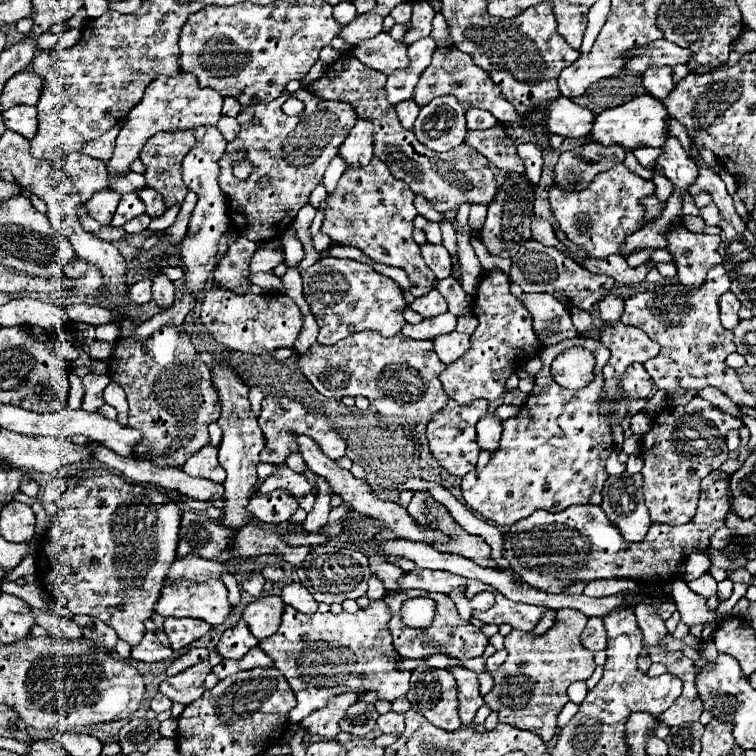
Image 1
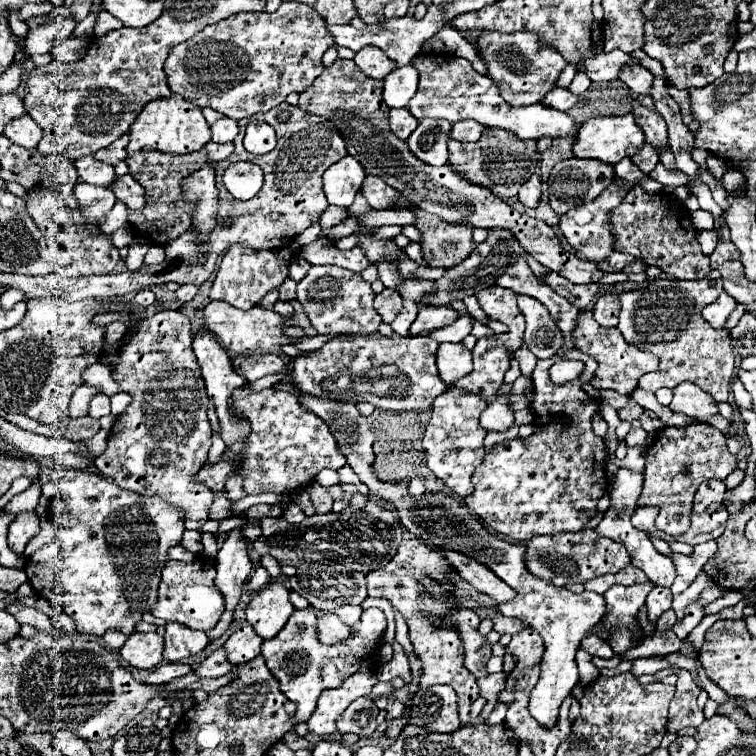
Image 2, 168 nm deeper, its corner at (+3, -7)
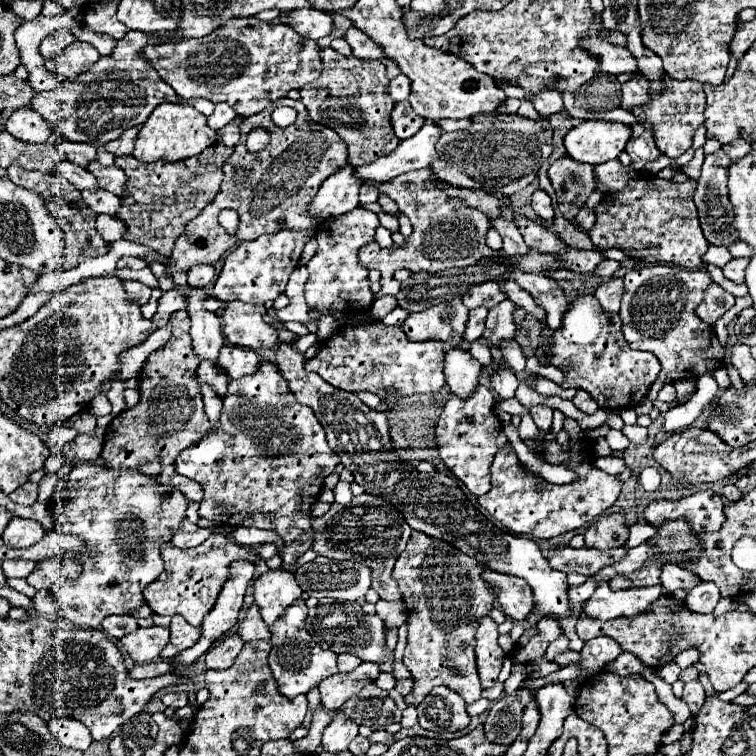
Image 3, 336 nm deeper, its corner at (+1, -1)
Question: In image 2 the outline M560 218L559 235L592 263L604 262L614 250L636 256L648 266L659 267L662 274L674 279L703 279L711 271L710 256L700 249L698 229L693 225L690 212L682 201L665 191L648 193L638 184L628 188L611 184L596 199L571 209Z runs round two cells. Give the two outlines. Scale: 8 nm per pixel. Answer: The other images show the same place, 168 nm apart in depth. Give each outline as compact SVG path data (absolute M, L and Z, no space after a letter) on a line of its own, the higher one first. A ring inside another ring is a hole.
M611 184L593 201L571 209L560 217L559 235L564 236L569 245L572 245L587 261L595 264L604 262L604 259L612 254L614 245L613 234L610 231L609 212L621 204L627 190L628 188L620 188L618 185Z
M631 185L621 204L609 212L609 224L614 251L636 256L648 266L659 267L662 274L674 279L698 280L711 271L710 256L700 249L698 229L693 225L690 212L672 194L665 191L648 193L641 185Z

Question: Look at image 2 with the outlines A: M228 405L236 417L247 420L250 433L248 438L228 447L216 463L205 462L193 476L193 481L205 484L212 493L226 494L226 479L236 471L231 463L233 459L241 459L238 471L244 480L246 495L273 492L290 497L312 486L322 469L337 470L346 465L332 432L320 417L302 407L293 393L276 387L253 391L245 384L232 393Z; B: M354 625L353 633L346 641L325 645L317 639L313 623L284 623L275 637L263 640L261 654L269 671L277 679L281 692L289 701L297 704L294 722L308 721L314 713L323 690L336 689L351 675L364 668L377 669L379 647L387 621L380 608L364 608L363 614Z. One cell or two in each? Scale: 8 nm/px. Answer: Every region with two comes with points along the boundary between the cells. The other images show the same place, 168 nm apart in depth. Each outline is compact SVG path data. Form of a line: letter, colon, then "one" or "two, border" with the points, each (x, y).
A: one
B: one

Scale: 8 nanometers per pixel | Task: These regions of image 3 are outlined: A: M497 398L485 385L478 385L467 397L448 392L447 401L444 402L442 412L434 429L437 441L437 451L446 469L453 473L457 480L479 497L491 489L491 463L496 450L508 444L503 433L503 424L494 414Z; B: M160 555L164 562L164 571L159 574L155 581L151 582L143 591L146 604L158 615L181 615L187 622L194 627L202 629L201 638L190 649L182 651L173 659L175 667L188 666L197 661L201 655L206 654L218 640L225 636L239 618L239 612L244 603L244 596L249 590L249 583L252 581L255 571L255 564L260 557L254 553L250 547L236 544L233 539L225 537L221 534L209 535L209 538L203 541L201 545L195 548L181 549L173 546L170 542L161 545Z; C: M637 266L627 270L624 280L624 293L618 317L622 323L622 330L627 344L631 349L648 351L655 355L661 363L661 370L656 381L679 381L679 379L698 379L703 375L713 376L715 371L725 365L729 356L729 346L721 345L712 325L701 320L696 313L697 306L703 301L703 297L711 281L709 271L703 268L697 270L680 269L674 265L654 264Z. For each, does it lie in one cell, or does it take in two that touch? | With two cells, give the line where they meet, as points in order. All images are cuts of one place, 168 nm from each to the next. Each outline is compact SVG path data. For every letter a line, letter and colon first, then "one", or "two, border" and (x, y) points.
A: one
B: two, border (253, 562), (238, 559), (227, 567), (227, 575), (216, 601), (201, 625)
C: one

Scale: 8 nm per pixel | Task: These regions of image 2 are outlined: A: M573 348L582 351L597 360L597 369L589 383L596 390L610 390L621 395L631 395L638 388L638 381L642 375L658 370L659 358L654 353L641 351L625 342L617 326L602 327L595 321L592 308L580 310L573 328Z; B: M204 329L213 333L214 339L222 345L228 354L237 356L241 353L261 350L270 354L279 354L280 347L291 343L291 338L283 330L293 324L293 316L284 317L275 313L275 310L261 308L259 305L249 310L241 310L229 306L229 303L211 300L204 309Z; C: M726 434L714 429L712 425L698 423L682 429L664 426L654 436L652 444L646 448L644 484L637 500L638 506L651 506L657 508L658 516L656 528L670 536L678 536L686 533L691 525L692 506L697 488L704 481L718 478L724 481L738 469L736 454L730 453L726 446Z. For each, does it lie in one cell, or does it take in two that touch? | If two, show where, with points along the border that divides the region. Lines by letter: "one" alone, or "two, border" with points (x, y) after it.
A: one
B: one
C: one

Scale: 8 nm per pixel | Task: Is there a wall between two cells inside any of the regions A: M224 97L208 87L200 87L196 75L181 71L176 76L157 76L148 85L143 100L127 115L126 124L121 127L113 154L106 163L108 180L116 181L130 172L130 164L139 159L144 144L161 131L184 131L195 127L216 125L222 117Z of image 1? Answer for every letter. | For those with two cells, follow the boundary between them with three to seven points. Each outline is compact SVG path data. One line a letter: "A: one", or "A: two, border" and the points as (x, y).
A: one

